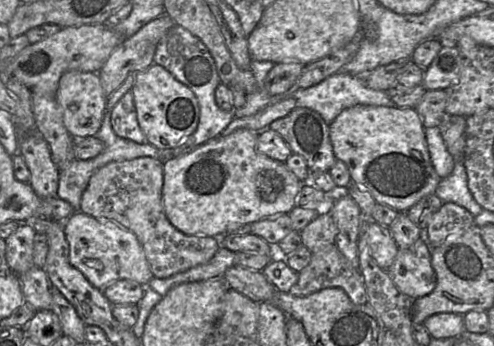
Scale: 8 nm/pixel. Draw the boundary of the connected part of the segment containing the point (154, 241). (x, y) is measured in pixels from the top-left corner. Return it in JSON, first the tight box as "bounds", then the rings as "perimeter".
{"bounds":[80,159,221,279],"perimeter":[[[158,159],[112,161],[93,173],[80,204],[82,213],[113,221],[131,231],[144,250],[153,277],[161,279],[209,262],[221,246],[221,238],[186,235],[168,221],[162,205],[163,182],[163,162]]]}

